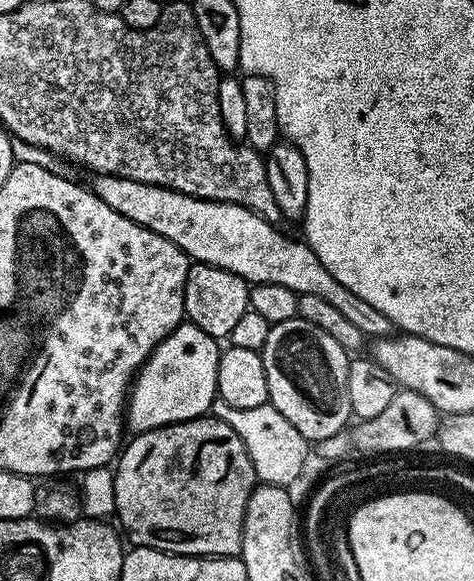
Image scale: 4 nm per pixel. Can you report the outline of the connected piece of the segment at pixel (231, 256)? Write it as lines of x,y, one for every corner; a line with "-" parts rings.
109,173
99,174
91,179
93,181
90,182
90,188
92,192
100,196
102,203
114,207
114,211
118,211
118,215
126,215
126,219
170,239
170,243
179,247
193,262
222,267
222,271
230,271
252,285
279,283
282,287
290,287
290,291
298,294
319,295
322,299
326,299
326,303
333,304
350,323
354,323
354,327
358,327
358,331
362,331
365,338
390,337
397,332
396,324
390,319
386,319
386,315
382,315
382,311
377,311
371,303
366,303
366,299
354,295
354,291
350,291
350,287
342,287
342,283
338,283
338,279
334,279
334,275
330,275
330,271
326,271
326,267
322,267
322,259
318,259
318,255
314,255
314,251
308,246
307,241
303,239
295,241
294,238
287,237
282,230
276,229
280,227
264,217
258,216
254,211
234,203
207,201
201,197
191,197
161,185
138,183
134,179
115,177

